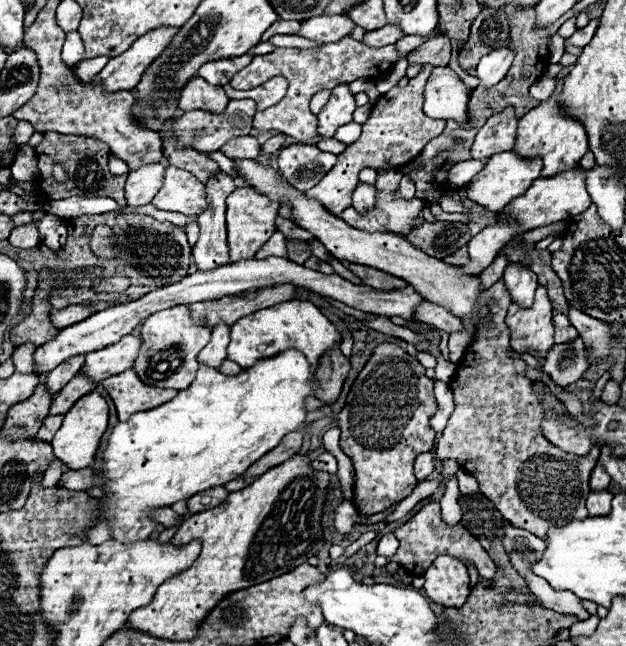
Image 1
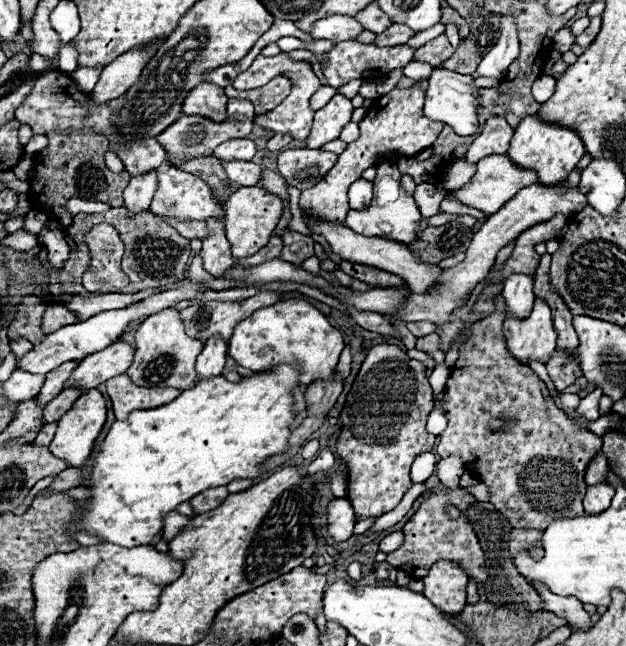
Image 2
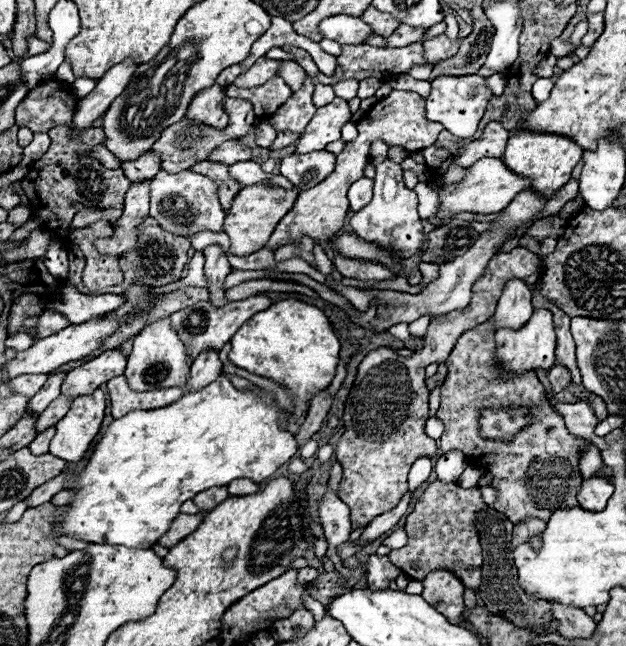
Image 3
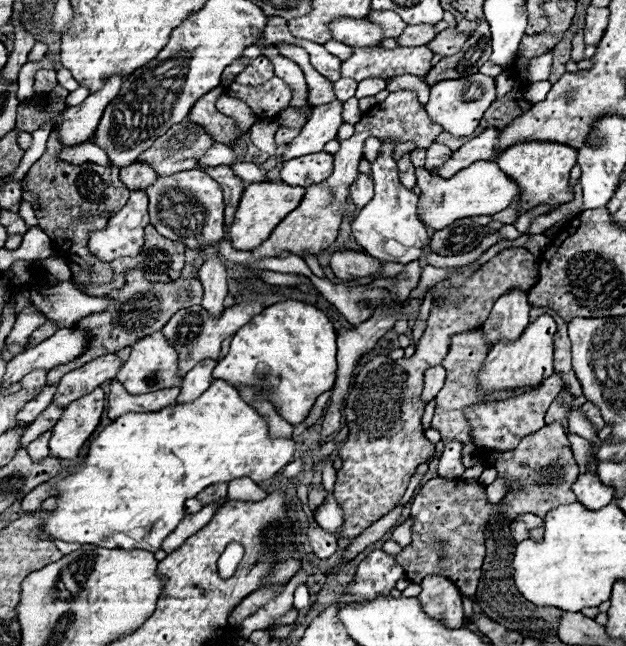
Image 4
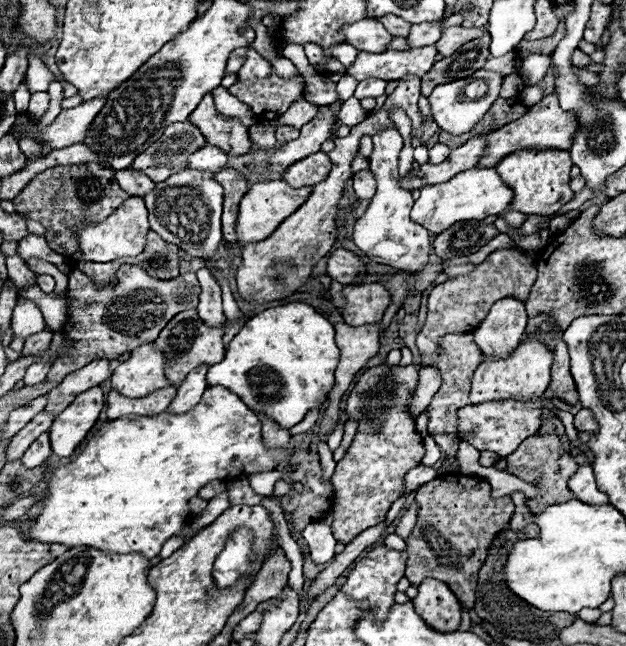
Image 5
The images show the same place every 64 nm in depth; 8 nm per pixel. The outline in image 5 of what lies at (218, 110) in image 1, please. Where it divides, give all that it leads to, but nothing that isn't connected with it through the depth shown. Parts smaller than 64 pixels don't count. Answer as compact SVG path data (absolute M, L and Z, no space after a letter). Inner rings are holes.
M212 94L204 96L188 120L202 132L210 146L218 146L228 156L242 156L252 148L248 128L240 120L220 114L214 108Z

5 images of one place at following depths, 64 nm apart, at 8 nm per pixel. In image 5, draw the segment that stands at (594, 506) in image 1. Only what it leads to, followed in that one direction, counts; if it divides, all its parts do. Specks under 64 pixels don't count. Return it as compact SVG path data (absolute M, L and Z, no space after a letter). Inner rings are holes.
M588 464L578 466L578 470L568 480L568 488L576 494L578 500L582 500L586 504L594 504L594 506L608 504L608 496L598 490L594 474L592 474L592 466L588 466Z

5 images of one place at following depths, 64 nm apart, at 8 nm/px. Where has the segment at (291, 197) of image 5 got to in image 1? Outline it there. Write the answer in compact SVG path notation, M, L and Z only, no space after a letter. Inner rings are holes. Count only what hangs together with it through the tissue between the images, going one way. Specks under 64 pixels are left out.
M236 188L226 198L226 226L228 226L228 244L230 244L230 258L232 262L240 258L254 258L254 254L268 242L268 238L276 232L276 218L278 218L278 200L270 200L268 196L260 194L254 188Z

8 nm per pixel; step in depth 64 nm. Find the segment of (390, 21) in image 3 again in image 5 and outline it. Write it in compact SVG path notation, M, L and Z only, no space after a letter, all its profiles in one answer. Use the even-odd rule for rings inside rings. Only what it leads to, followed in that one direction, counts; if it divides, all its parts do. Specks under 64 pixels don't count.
M384 16L380 18L380 22L386 26L386 30L392 34L392 36L402 36L406 38L406 34L410 32L410 24L398 16Z

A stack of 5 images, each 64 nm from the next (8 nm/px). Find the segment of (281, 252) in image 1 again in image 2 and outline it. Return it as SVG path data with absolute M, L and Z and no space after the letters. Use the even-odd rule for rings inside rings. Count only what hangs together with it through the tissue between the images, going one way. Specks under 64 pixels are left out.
M273 236L268 242L268 246L264 246L260 252L256 252L254 256L242 258L242 260L234 260L236 266L258 266L264 264L264 260L272 260L280 255L282 250L282 239L278 236Z

